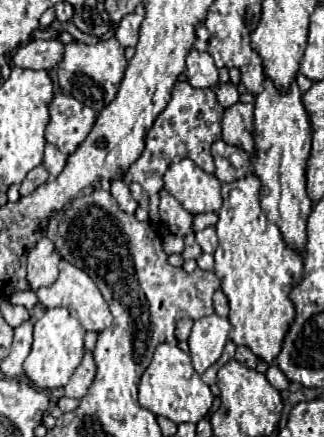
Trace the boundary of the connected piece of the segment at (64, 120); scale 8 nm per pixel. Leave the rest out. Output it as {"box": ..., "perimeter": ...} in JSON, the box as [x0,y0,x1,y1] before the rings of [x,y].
{"box":[45,92,95,154],"perimeter":[[[57,92],[49,104],[49,114],[51,120],[47,124],[45,138],[63,154],[73,152],[85,140],[95,122],[95,112],[89,106],[61,92]]]}

